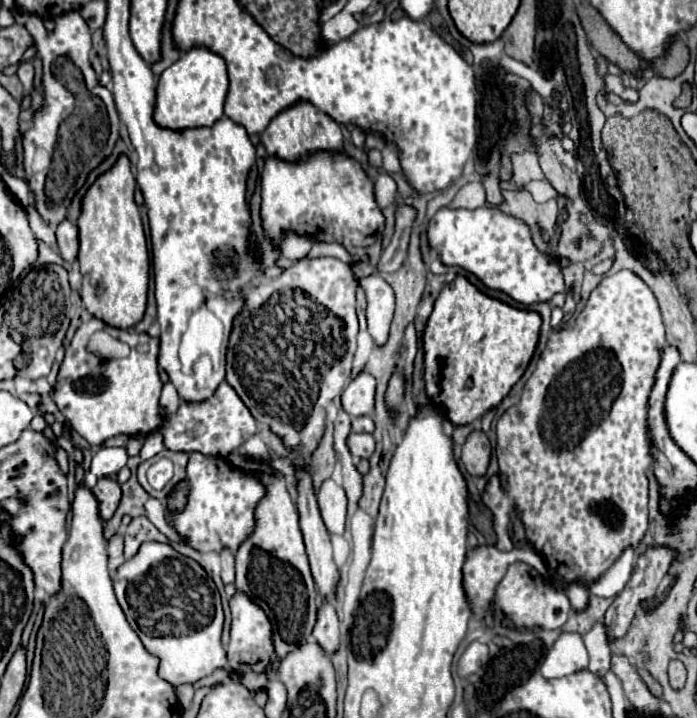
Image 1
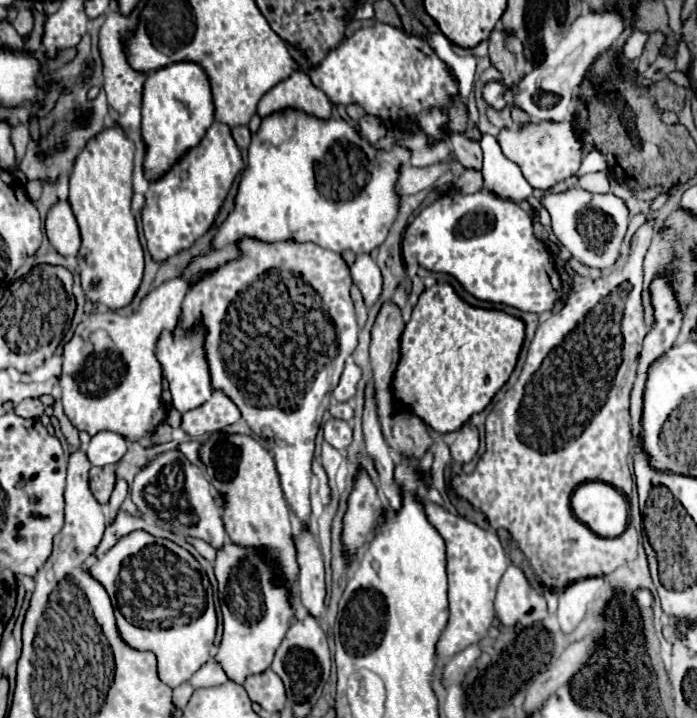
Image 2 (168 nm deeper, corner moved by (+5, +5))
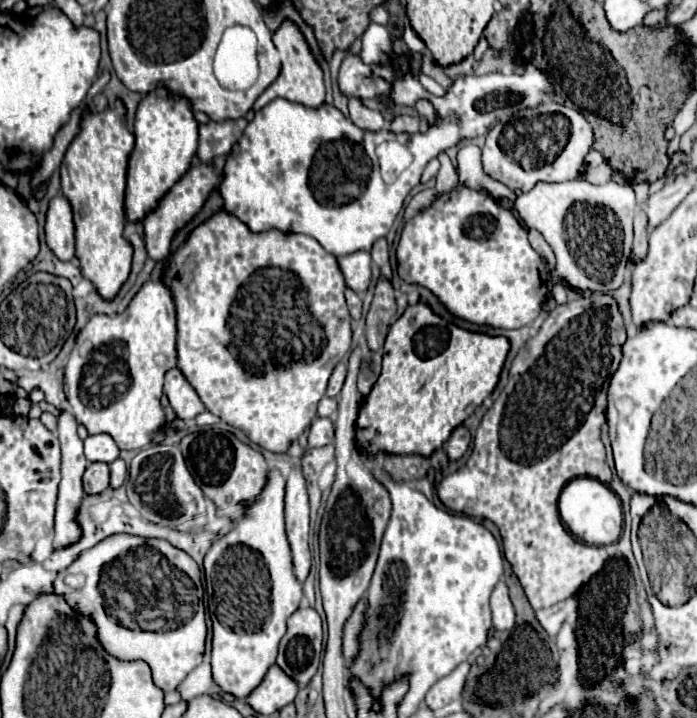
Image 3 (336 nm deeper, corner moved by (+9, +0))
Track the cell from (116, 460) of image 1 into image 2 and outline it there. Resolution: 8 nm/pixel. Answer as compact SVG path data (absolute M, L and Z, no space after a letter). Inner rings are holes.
M100 431L90 439L86 449L86 457L92 465L110 465L118 463L126 453L126 439L110 431Z

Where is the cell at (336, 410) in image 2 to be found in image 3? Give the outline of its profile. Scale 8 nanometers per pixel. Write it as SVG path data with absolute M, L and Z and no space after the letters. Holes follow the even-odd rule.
M324 396L322 400L320 400L320 404L318 404L318 416L334 416L336 414L336 398L328 398L328 396Z

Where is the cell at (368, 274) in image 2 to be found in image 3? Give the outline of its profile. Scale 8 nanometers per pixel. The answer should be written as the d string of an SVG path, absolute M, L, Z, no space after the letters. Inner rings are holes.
M352 252L348 256L340 256L338 264L344 274L346 286L352 288L354 292L362 294L366 292L370 284L370 252Z

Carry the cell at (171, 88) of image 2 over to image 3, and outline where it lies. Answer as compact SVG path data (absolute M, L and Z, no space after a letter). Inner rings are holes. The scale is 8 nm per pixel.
M156 88L138 106L134 120L136 144L128 158L124 210L128 222L144 222L158 208L166 192L188 172L198 148L198 122L186 98L172 98L166 88Z

